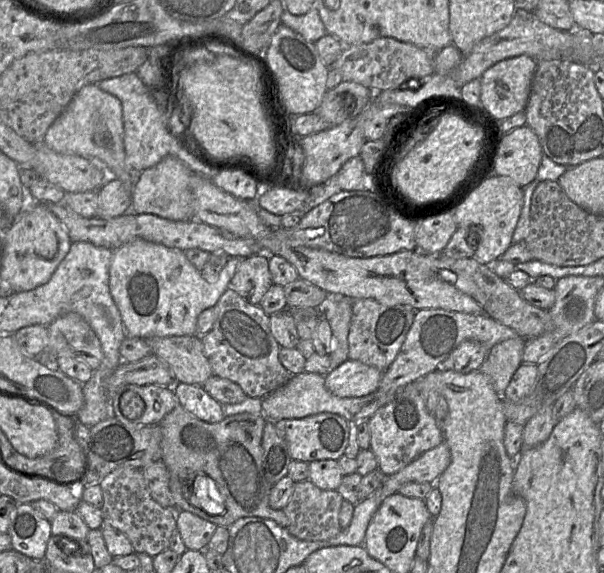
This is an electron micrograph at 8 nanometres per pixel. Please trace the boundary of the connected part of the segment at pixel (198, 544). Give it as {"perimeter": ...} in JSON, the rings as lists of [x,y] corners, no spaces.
{"perimeter":[[[176,509],[176,528],[187,549],[204,551],[216,527],[191,512]]]}

